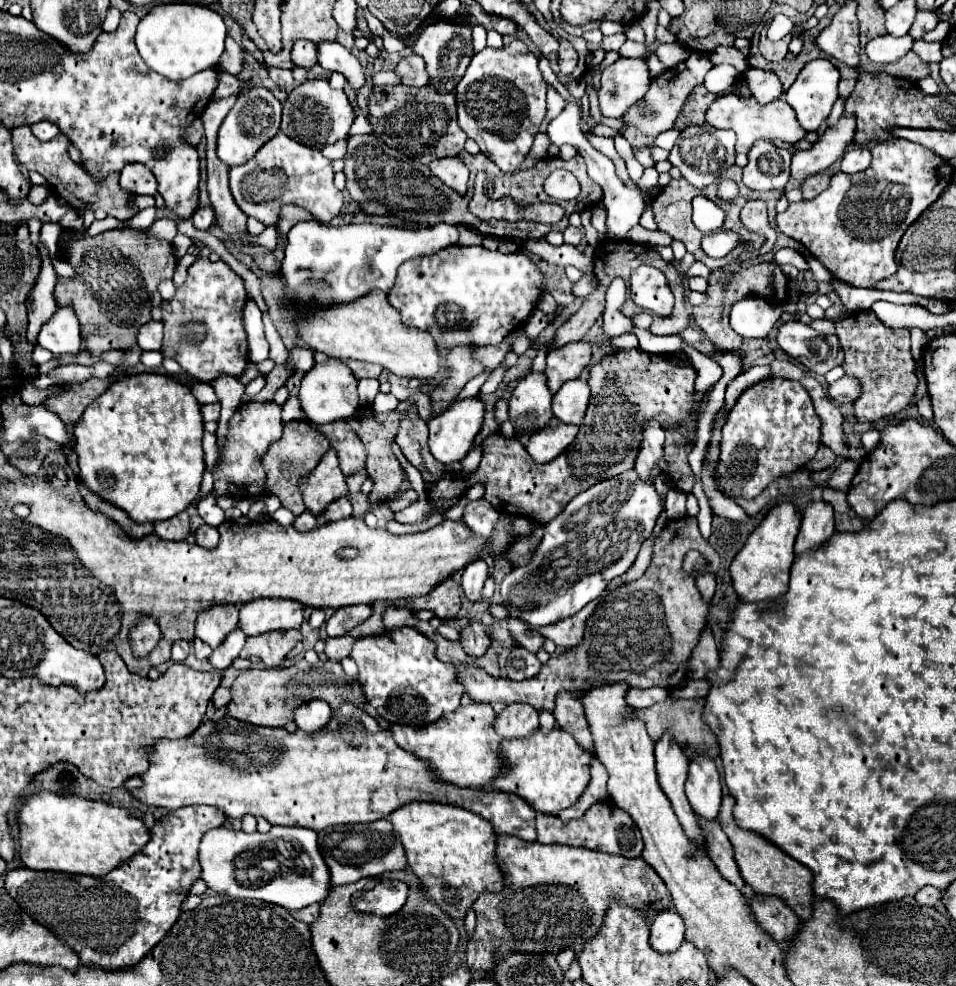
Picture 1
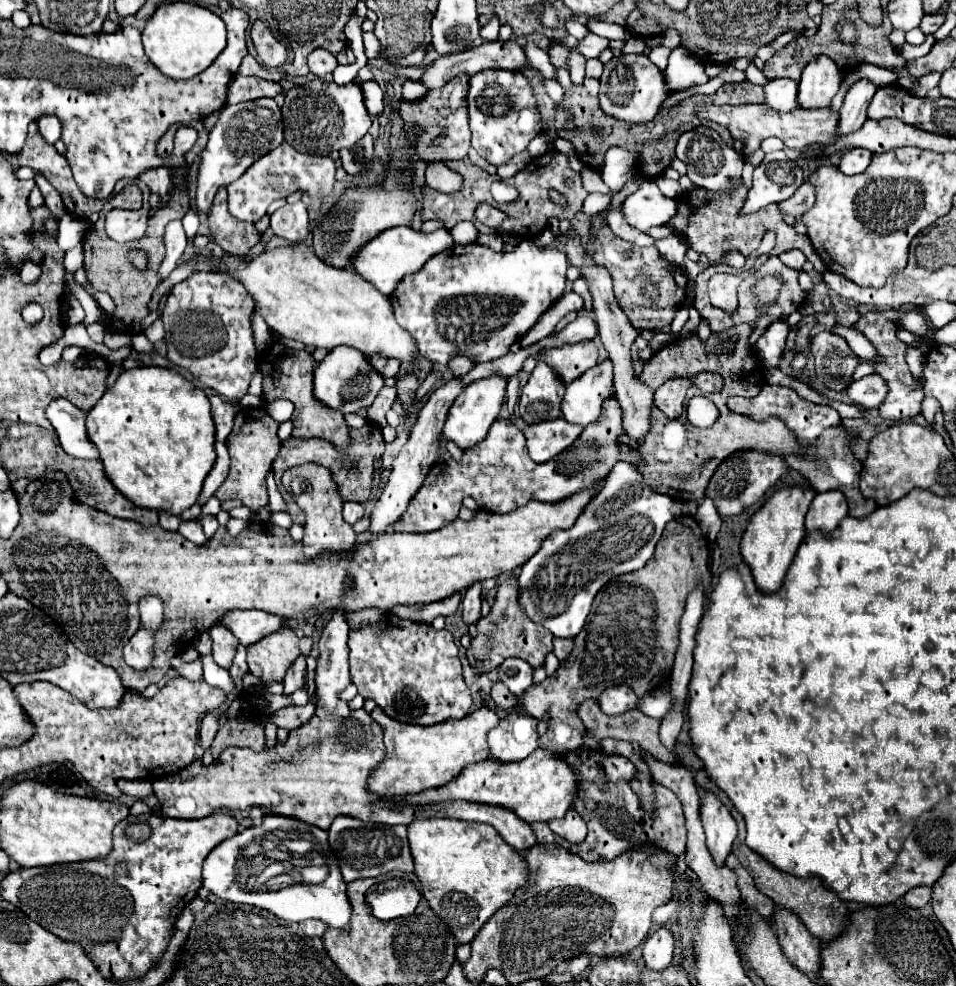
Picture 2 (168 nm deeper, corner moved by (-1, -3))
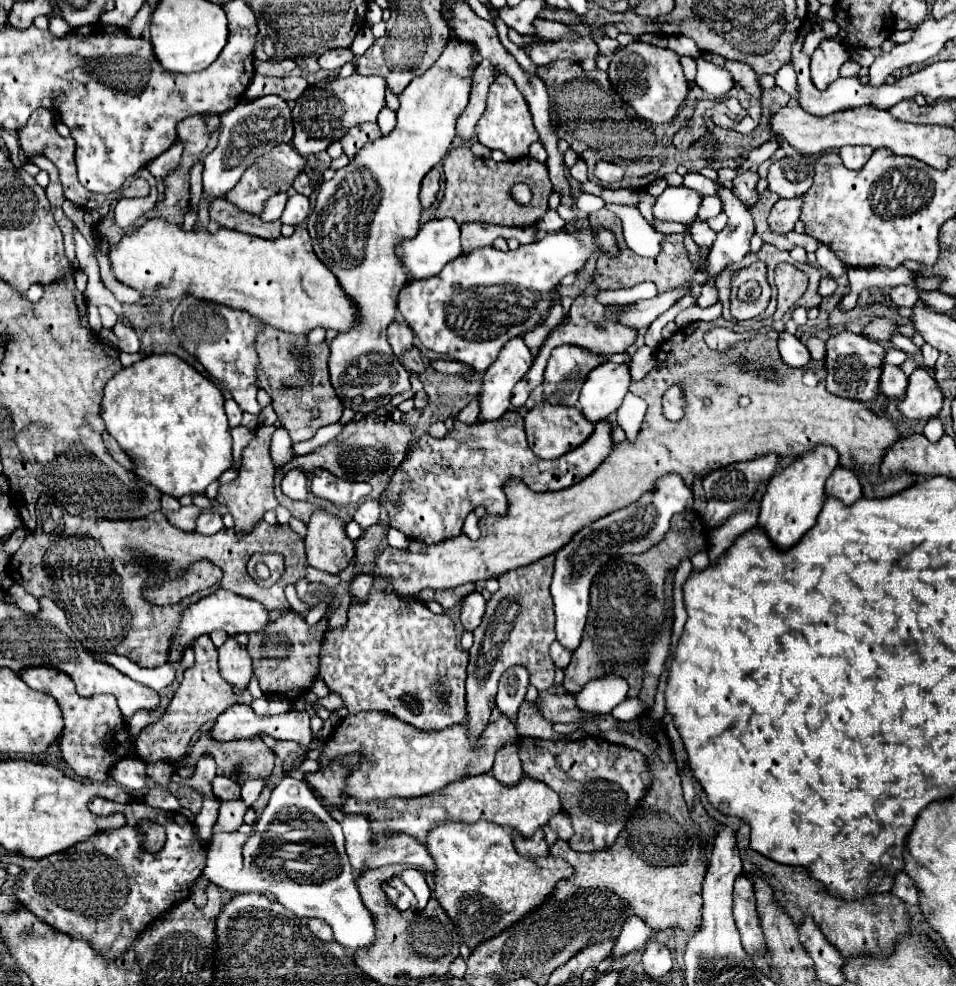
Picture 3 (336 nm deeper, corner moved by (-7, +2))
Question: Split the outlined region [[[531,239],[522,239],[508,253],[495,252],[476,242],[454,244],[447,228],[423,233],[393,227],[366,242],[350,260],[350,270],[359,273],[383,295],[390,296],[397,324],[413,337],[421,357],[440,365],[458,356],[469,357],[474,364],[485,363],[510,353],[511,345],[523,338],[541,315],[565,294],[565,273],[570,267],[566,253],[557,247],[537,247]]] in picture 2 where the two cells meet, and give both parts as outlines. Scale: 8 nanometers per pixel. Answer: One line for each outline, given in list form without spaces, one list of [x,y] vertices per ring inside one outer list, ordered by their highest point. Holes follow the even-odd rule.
[[[393,227],[382,231],[371,241],[366,242],[350,260],[350,270],[359,273],[365,281],[373,284],[385,296],[391,296],[398,283],[405,276],[417,273],[434,255],[438,255],[454,245],[453,237],[447,228],[435,229],[429,233],[407,227]]]
[[[522,239],[508,253],[495,252],[476,242],[454,244],[398,283],[390,296],[395,320],[413,337],[421,357],[440,365],[458,356],[469,357],[474,364],[500,359],[510,353],[511,345],[523,338],[541,315],[564,296],[565,273],[570,267],[566,253],[557,247],[537,247],[531,239]]]

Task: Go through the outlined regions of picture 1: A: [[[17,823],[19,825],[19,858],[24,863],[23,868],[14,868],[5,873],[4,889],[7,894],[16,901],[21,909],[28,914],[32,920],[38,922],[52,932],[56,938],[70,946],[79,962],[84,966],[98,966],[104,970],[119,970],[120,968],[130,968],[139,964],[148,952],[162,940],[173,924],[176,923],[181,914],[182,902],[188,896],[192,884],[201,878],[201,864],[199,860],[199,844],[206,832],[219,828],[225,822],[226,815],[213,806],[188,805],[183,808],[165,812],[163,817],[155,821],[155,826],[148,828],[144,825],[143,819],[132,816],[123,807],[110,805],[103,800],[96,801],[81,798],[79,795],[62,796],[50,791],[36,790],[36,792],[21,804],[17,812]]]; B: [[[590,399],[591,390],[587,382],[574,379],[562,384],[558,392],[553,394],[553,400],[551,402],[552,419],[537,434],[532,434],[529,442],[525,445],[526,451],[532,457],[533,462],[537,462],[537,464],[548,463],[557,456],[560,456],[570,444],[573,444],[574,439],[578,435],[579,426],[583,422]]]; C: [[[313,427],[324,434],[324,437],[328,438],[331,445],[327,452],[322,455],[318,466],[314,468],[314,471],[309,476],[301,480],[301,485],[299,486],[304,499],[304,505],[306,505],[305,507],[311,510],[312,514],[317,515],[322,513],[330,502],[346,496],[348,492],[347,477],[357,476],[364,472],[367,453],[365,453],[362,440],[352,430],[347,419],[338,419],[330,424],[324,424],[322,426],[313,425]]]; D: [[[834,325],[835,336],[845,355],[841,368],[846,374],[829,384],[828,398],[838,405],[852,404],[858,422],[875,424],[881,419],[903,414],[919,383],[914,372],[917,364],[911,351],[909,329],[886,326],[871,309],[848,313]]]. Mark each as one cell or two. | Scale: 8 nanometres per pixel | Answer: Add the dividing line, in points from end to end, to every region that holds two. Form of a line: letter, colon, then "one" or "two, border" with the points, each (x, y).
A: two, border (149, 830), (148, 840), (137, 853), (101, 877), (24, 867)
B: two, border (553, 417), (555, 416), (560, 421), (572, 423), (578, 427)
C: two, border (331, 447), (336, 451), (339, 468), (346, 477)
D: two, border (845, 375), (854, 377), (860, 385), (859, 395), (852, 404)

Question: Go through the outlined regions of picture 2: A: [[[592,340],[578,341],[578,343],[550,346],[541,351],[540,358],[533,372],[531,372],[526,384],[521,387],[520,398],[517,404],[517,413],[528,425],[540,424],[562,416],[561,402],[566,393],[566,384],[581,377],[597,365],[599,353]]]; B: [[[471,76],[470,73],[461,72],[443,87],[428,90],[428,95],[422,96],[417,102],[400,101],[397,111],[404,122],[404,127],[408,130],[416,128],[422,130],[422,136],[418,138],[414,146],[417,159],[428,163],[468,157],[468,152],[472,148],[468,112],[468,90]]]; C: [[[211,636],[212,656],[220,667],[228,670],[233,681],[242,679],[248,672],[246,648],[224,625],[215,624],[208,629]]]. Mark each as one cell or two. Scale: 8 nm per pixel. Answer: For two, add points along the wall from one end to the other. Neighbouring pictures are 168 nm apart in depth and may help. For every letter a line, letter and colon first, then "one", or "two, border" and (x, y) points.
A: two, border (540, 358), (555, 371), (565, 384)
B: one
C: two, border (239, 644), (236, 647), (236, 652), (228, 670)

